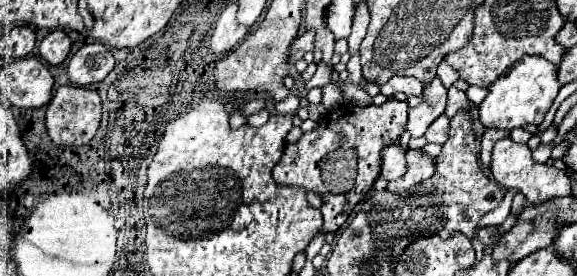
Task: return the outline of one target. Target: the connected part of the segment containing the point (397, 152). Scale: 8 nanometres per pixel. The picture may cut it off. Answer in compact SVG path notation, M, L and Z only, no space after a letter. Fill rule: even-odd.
M398 143L386 147L382 151L382 159L380 159L380 177L386 179L386 181L394 181L394 179L400 179L404 173L406 173L406 161L404 161L404 151L400 149Z

